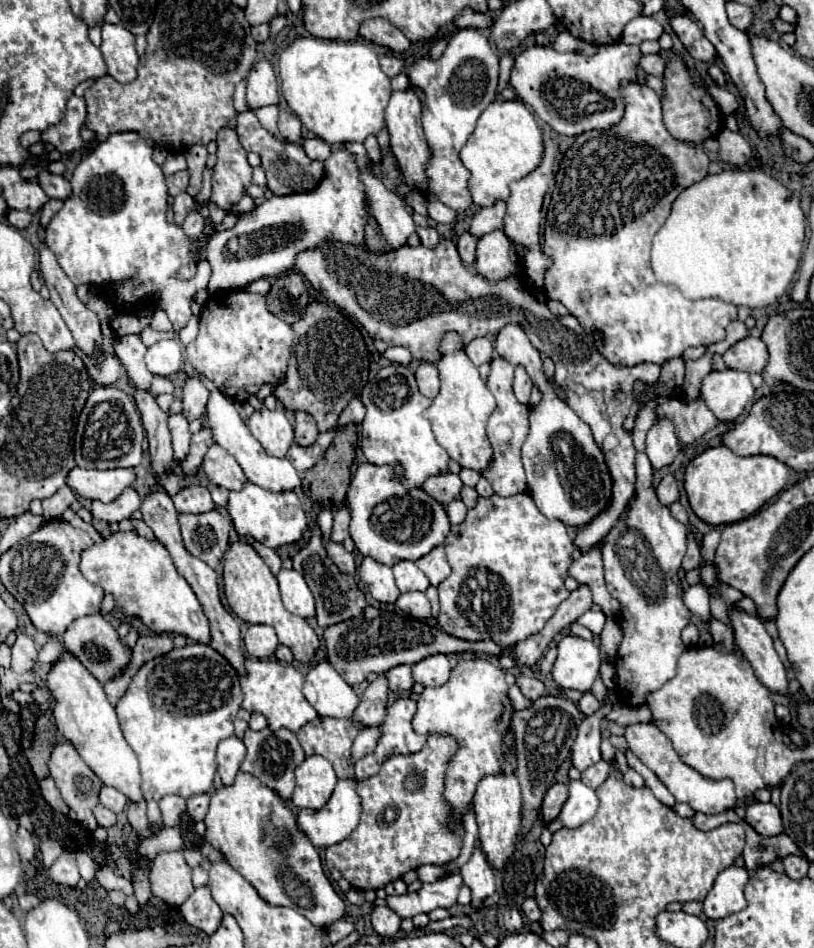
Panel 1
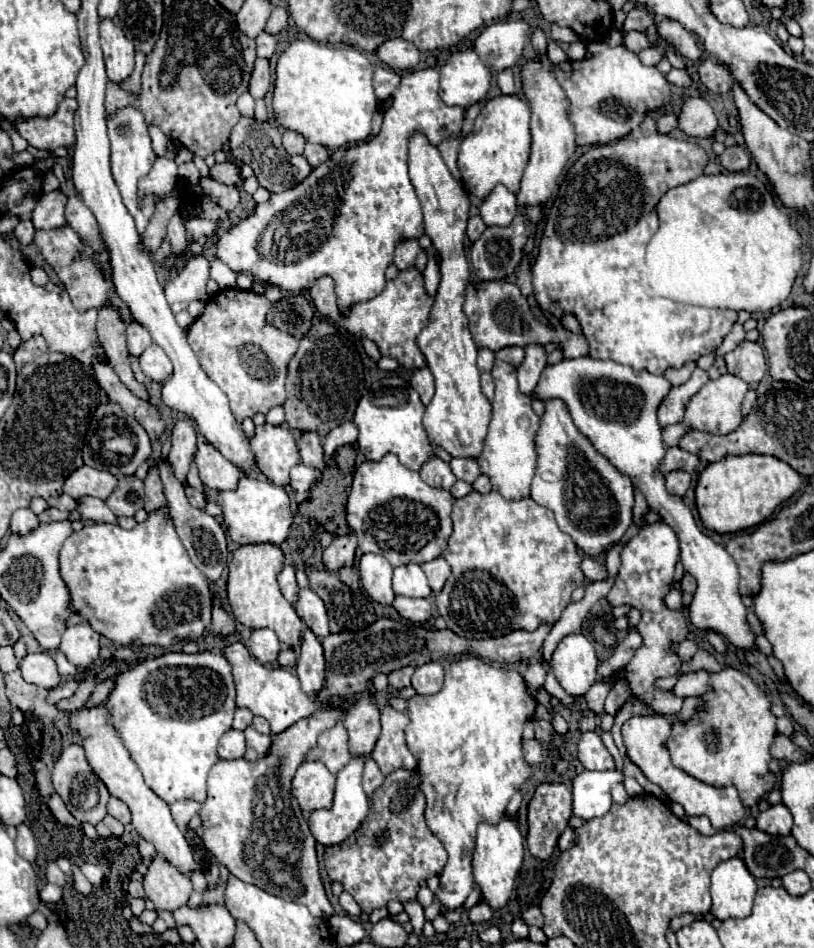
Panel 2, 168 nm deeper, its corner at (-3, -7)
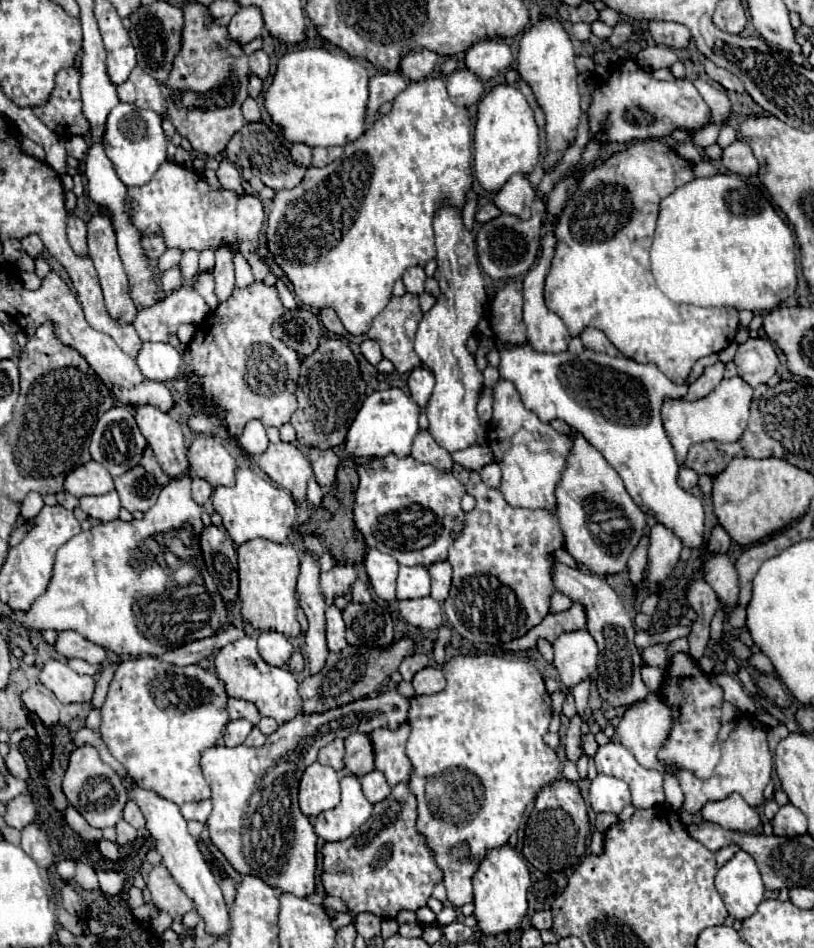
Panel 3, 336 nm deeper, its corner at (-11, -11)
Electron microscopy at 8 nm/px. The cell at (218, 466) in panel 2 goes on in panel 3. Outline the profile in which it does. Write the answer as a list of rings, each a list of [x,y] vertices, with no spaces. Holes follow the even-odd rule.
[[[213,436],[195,438],[187,452],[187,458],[191,474],[203,478],[213,488],[235,484],[235,472],[239,468],[237,460]]]

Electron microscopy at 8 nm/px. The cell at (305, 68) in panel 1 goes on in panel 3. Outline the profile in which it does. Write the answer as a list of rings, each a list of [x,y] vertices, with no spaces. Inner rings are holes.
[[[301,48],[285,54],[265,92],[265,108],[283,128],[289,142],[315,146],[345,146],[365,134],[369,100],[369,72],[355,58],[323,48]]]

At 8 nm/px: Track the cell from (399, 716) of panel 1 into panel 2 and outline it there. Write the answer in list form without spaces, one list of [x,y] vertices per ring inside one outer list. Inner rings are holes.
[[[385,706],[381,710],[381,734],[371,752],[371,758],[377,762],[385,776],[397,768],[415,770],[417,766],[417,758],[405,746],[403,730],[407,724],[409,718],[403,712],[393,710],[391,706]]]

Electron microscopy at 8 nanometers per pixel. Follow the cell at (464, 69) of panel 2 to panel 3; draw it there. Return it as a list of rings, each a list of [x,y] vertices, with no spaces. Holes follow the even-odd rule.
[[[467,68],[455,70],[453,74],[447,76],[447,92],[449,92],[449,98],[453,104],[473,106],[483,96],[483,90],[485,90],[485,86],[479,80],[479,76]]]

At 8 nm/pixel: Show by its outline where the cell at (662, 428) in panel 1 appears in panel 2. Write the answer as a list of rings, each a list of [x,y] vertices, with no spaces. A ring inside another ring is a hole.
[[[697,368],[693,372],[693,376],[685,384],[681,384],[677,388],[671,388],[671,392],[659,404],[659,412],[657,412],[659,424],[667,426],[667,424],[679,422],[683,418],[687,400],[691,396],[695,396],[703,388],[703,384],[707,384],[707,382],[709,382],[709,374],[705,370],[701,370],[701,368]]]

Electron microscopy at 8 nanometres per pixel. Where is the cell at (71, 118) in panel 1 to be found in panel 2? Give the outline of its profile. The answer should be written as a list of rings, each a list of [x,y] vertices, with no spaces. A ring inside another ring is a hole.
[[[63,98],[55,116],[31,120],[21,116],[19,120],[15,120],[15,128],[35,148],[55,150],[57,146],[71,146],[75,142],[73,130],[75,108],[77,108],[75,98]]]

